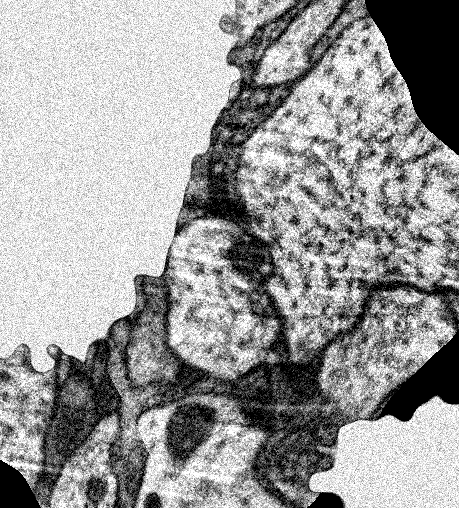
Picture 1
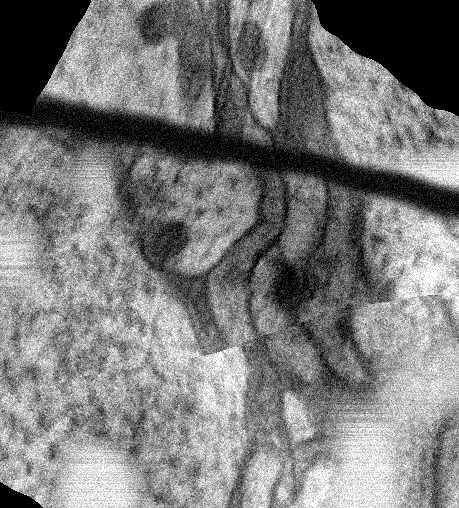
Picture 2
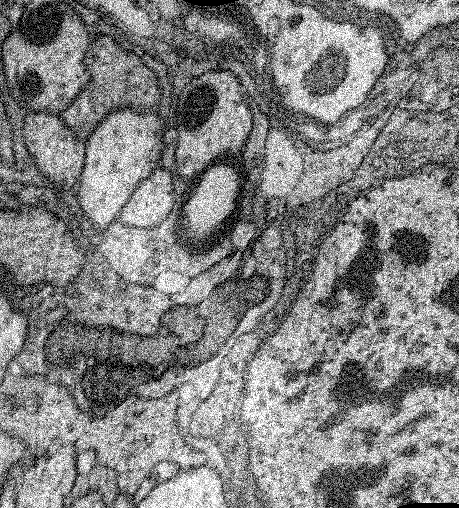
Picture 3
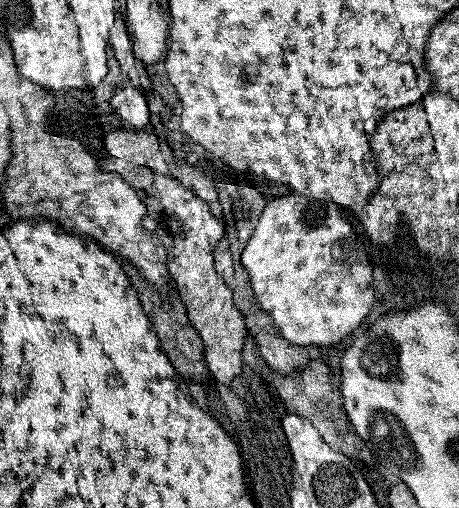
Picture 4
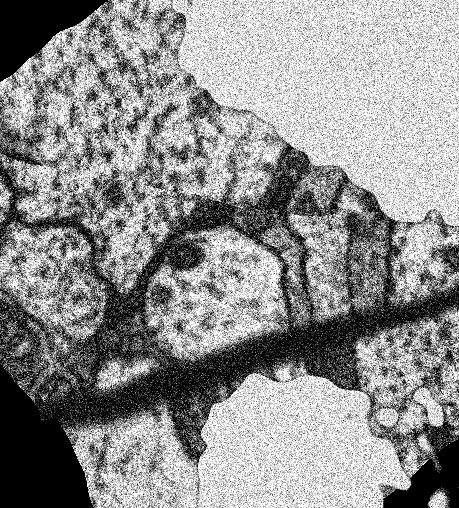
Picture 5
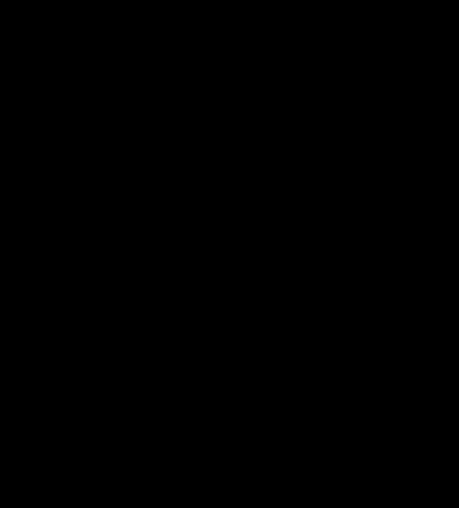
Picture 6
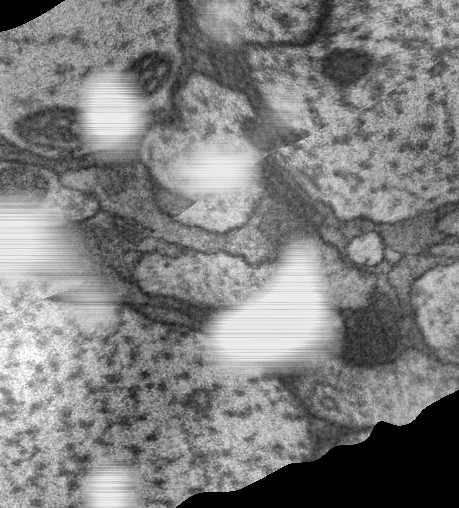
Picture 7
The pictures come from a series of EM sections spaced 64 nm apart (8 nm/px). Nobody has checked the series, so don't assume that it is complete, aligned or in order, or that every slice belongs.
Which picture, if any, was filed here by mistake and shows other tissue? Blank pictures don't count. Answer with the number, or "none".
3

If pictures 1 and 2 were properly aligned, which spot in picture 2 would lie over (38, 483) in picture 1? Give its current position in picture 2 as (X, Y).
(305, 26)

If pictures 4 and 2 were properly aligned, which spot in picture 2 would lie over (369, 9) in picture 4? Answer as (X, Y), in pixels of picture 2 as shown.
(23, 405)

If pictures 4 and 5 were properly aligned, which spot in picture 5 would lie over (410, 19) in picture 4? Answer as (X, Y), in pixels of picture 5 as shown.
(47, 140)

